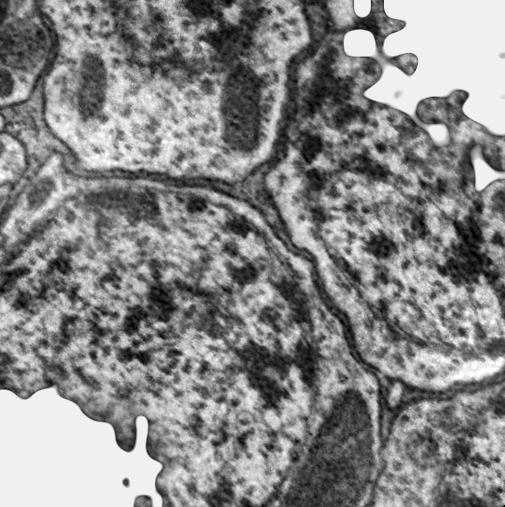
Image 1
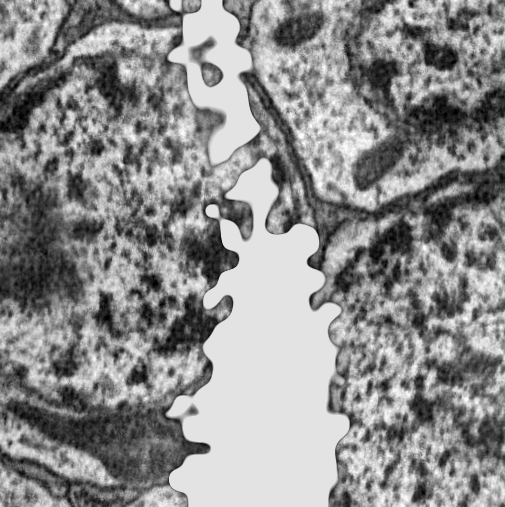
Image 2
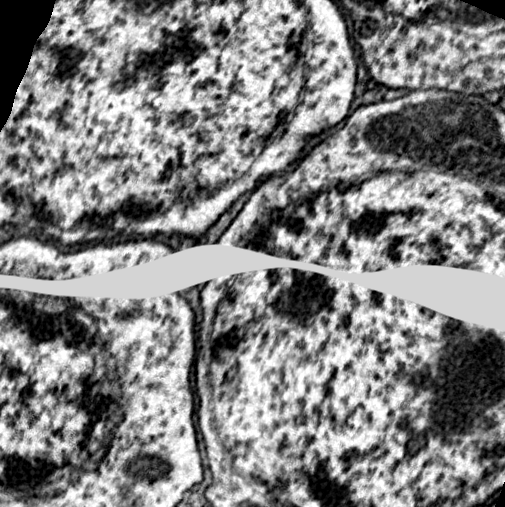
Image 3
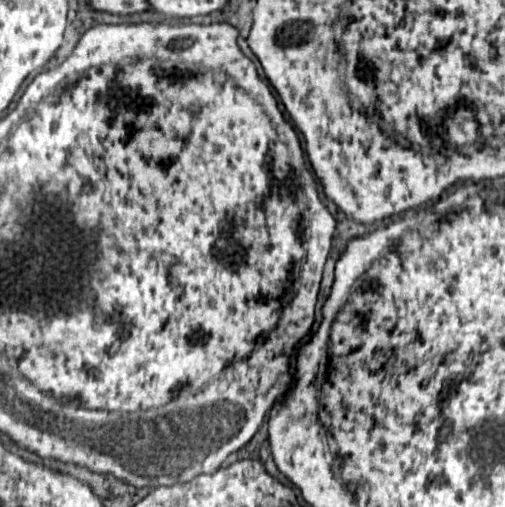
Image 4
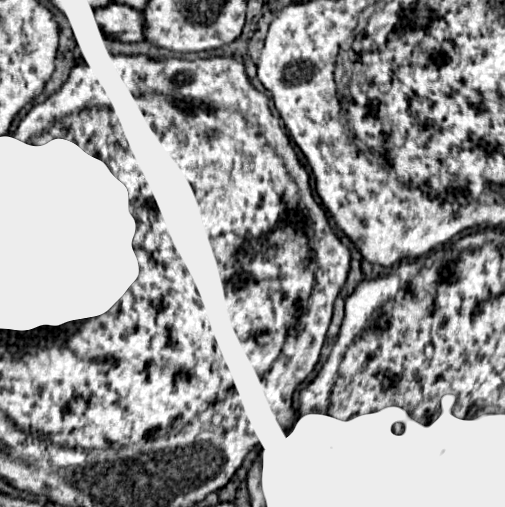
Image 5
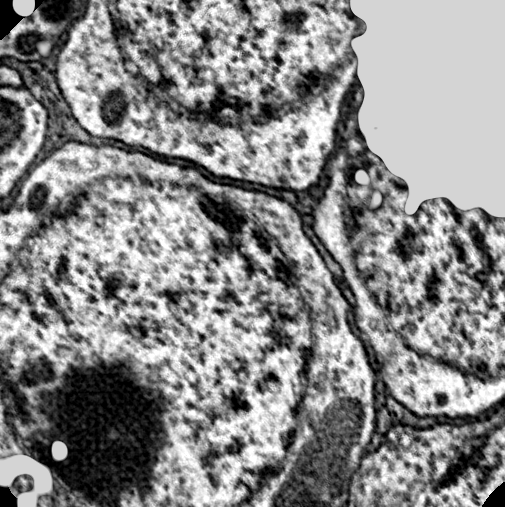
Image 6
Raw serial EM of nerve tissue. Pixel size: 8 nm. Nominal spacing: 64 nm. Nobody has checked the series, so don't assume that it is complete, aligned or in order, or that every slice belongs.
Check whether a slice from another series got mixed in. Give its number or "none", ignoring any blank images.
none

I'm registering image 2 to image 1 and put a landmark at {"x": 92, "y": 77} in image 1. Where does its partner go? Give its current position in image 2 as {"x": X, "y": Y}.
{"x": 322, "y": 15}

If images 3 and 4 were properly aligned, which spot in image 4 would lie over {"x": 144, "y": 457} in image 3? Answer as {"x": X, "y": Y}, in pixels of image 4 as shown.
{"x": 308, "y": 39}

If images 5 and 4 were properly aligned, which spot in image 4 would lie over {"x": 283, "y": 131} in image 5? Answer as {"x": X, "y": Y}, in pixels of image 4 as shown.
{"x": 272, "y": 96}

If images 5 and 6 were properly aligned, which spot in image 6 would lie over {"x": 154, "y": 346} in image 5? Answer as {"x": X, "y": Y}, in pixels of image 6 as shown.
{"x": 225, "y": 380}

